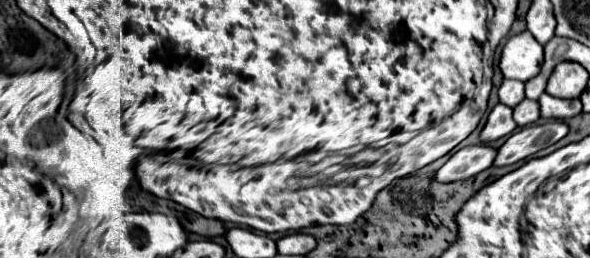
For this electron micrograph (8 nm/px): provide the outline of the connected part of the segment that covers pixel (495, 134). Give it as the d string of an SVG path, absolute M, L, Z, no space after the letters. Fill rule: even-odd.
M497 103L493 107L493 111L489 113L487 123L481 131L481 141L489 143L489 141L495 141L495 139L501 139L501 137L513 133L515 127L517 127L517 123L513 121L513 109L509 109L503 103Z

